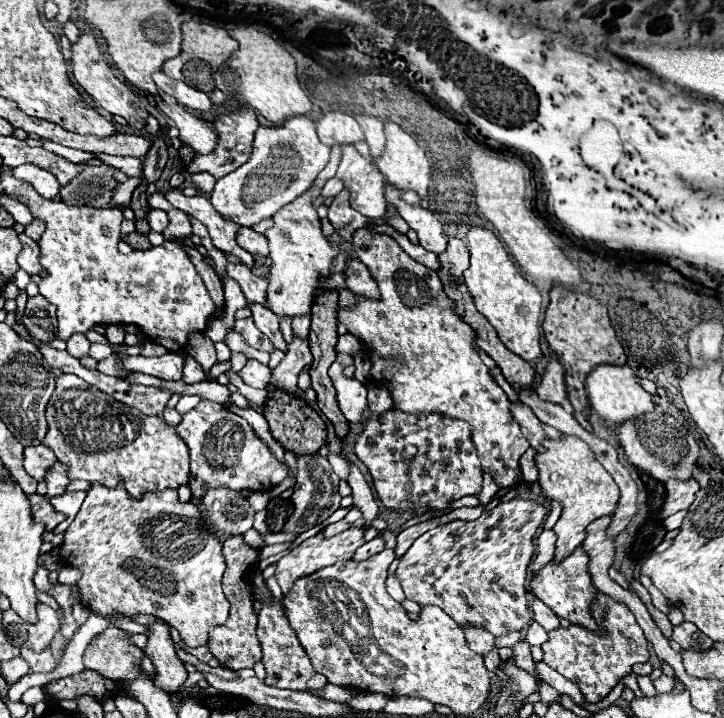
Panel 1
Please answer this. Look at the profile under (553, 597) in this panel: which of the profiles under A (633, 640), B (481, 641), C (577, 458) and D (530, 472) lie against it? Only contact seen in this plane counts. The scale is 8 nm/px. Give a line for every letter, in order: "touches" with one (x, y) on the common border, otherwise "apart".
A: touches (590, 616)
B: apart
C: touches (567, 554)
D: apart

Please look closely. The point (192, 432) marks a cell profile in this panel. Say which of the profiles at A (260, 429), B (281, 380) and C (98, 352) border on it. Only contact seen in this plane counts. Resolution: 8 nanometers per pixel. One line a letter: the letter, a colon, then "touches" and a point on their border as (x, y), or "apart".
A: touches (256, 435)
B: apart
C: apart

